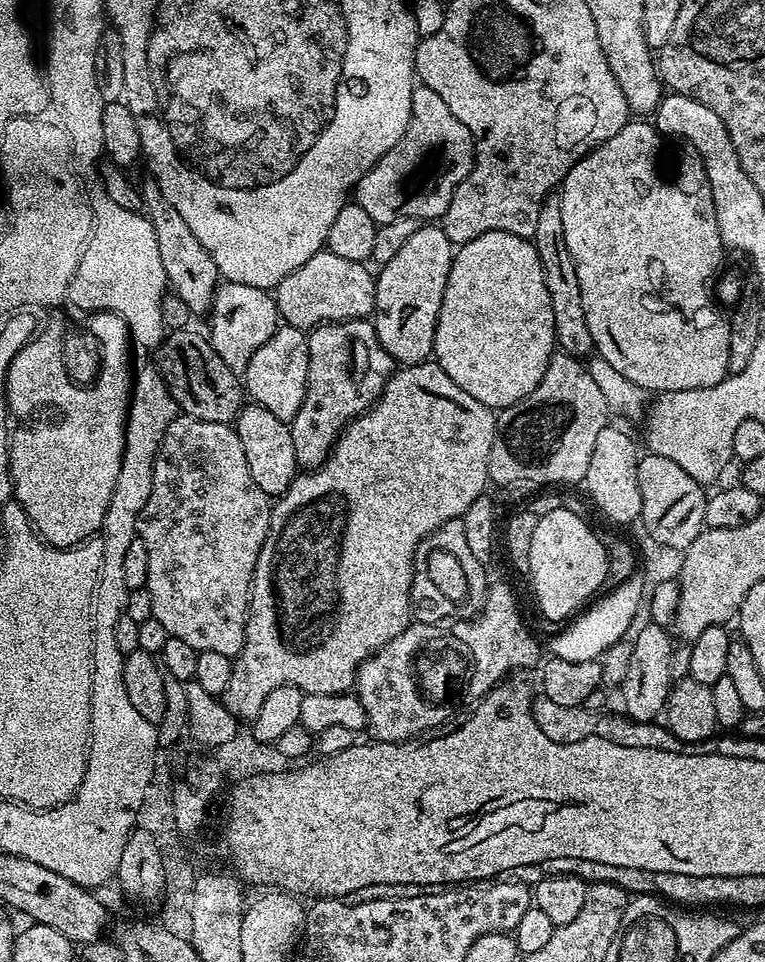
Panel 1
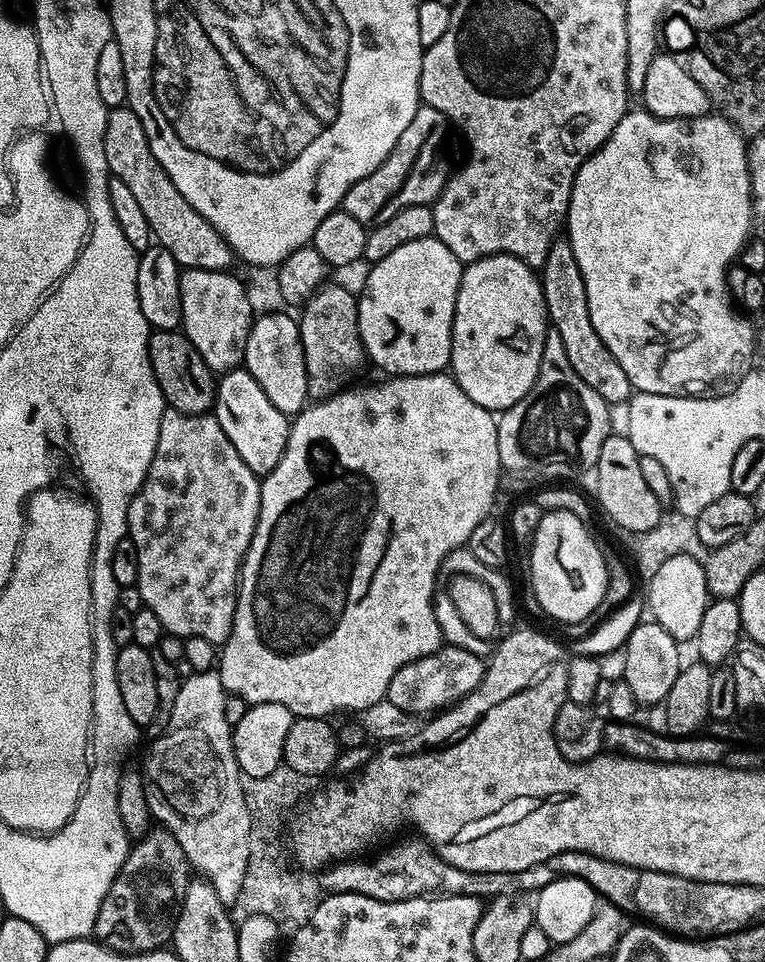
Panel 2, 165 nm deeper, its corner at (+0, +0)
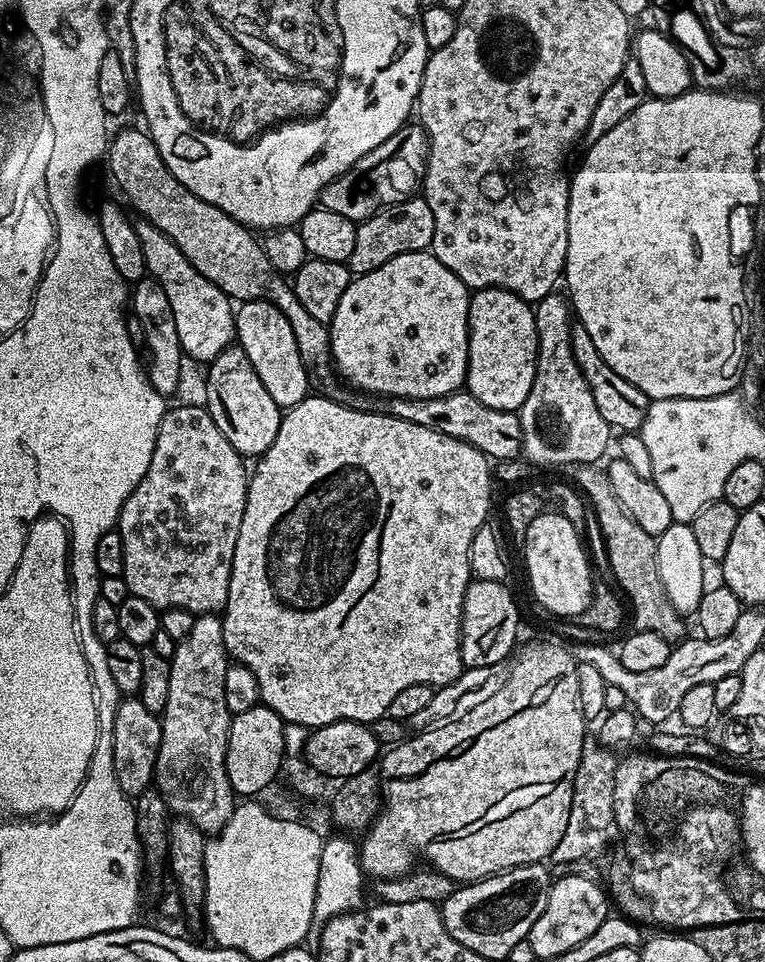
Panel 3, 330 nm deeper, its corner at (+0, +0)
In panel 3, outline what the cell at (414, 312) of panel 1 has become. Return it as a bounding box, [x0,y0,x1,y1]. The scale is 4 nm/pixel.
[330,251,470,400]

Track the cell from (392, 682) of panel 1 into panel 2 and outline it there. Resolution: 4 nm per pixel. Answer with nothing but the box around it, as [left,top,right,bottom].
[386,646,486,714]

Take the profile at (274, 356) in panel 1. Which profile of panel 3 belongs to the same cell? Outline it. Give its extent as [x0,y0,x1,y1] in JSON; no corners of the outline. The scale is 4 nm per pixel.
[235,300,310,410]

